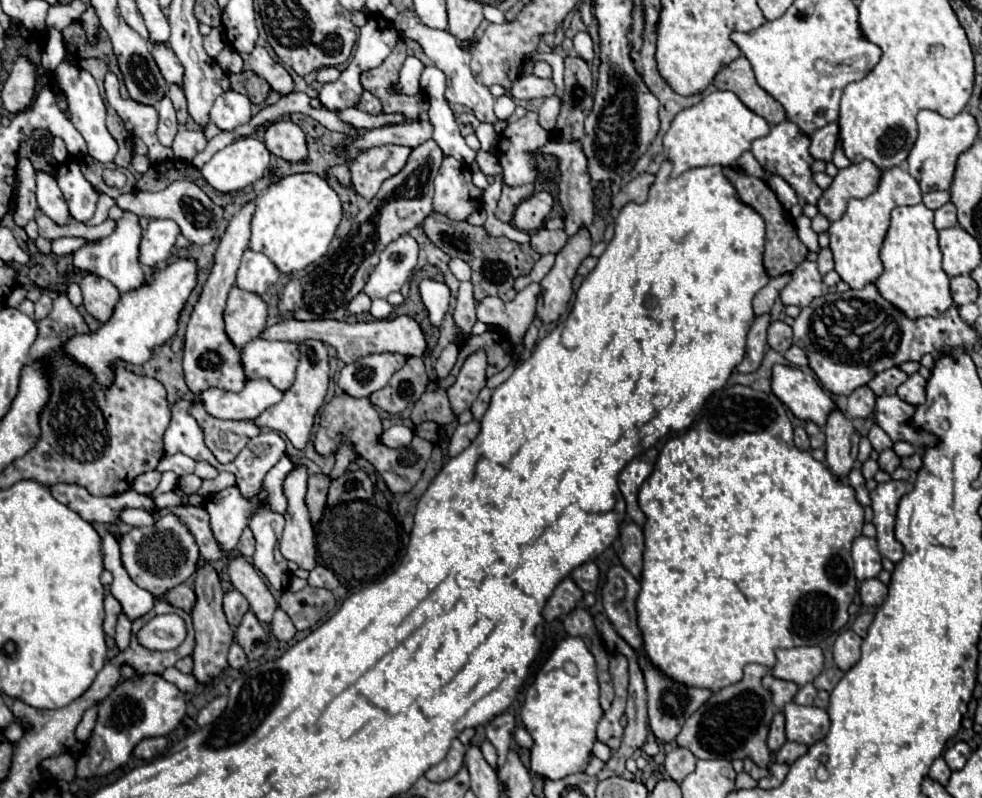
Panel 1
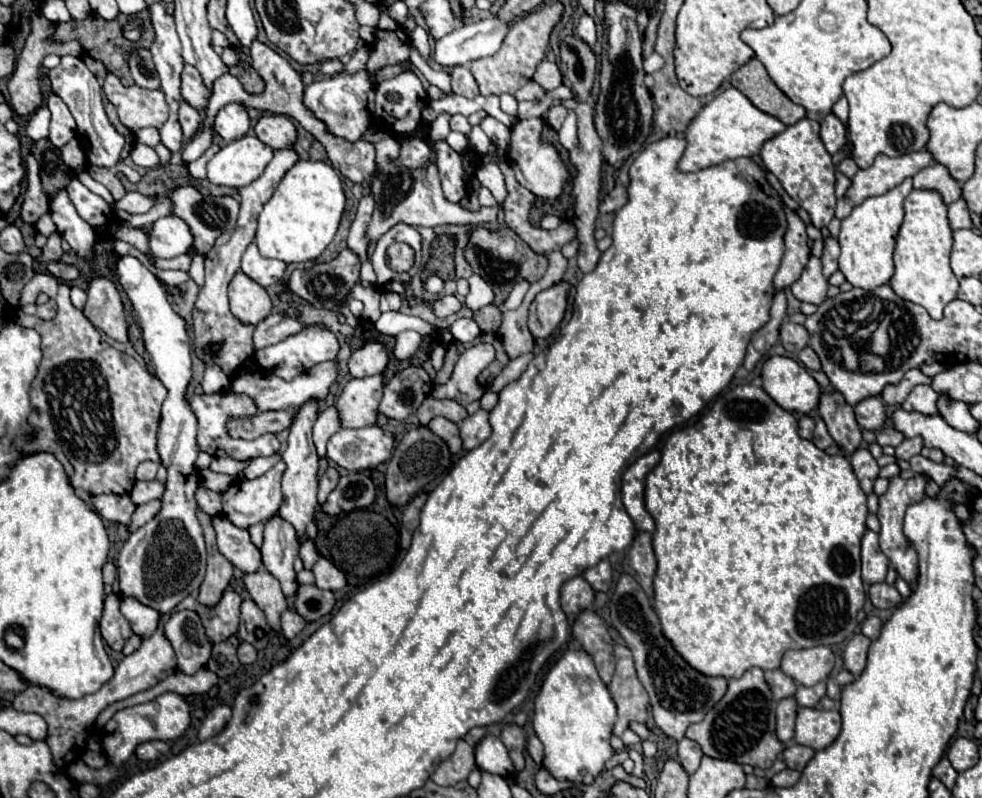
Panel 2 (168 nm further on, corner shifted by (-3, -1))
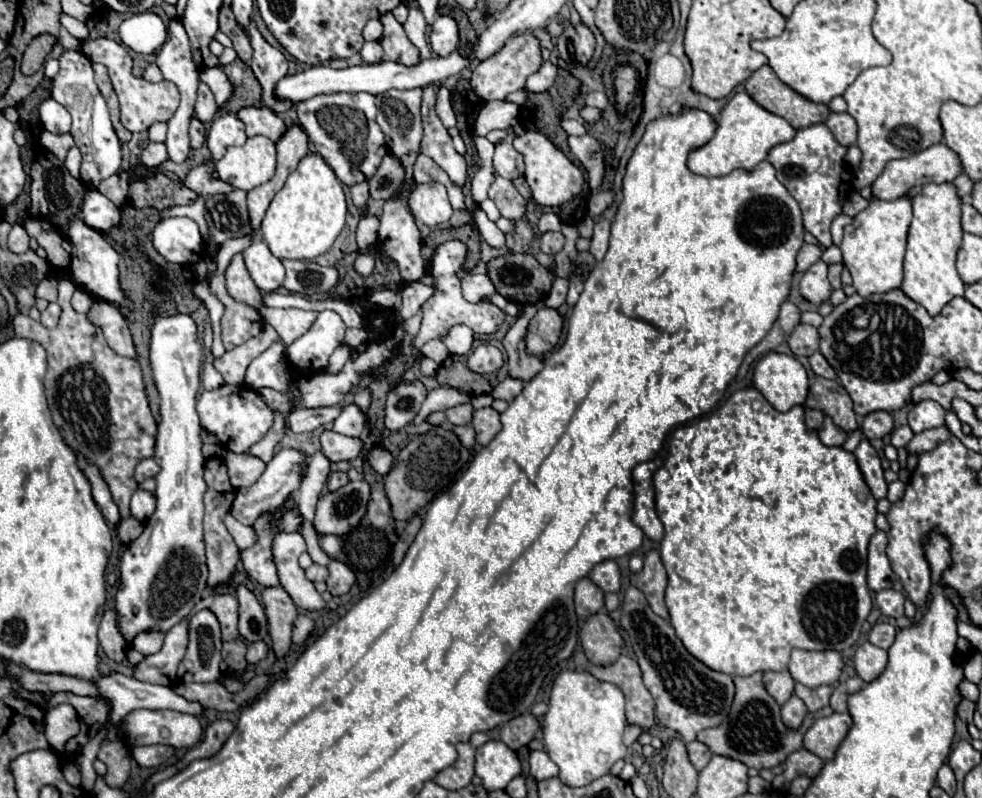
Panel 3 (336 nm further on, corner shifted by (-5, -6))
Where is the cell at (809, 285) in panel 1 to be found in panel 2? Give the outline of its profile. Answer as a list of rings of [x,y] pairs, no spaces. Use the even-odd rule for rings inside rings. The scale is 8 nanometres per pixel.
[[[809,257],[809,263],[805,265],[801,277],[791,285],[793,295],[799,301],[807,301],[807,303],[823,303],[825,301],[825,293],[827,293],[827,279],[821,273],[821,259],[817,257]]]

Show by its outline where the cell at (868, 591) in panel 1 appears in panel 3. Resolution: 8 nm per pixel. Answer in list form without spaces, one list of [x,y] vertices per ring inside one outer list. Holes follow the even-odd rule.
[[[881,590],[881,592],[877,592],[875,602],[877,602],[879,610],[885,616],[891,616],[891,618],[903,616],[903,602],[905,602],[905,598],[903,598],[901,592],[897,592],[897,590]]]

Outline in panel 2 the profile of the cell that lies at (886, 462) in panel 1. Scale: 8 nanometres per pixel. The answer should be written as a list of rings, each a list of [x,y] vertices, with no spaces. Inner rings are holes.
[[[911,437],[911,439],[905,439],[895,451],[895,457],[897,459],[905,459],[905,461],[909,461],[913,455],[917,455],[919,451],[923,449],[923,439],[921,437]]]

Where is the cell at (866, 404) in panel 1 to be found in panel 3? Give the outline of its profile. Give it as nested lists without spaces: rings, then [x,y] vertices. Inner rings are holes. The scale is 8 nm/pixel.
[[[877,410],[877,412],[871,412],[867,414],[863,420],[861,420],[861,432],[867,440],[871,438],[883,438],[887,434],[891,434],[893,430],[893,416],[889,412],[883,412],[883,410]]]

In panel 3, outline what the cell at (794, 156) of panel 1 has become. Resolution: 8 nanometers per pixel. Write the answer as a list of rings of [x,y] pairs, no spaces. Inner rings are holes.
[[[813,124],[813,126],[797,130],[797,136],[793,140],[777,144],[775,148],[771,148],[771,152],[767,156],[767,160],[777,170],[779,182],[791,192],[791,196],[801,206],[805,230],[811,232],[823,246],[831,246],[833,244],[829,228],[831,228],[833,218],[841,214],[841,206],[843,206],[843,202],[845,202],[845,198],[847,198],[847,194],[851,190],[851,172],[845,168],[845,162],[843,162],[845,152],[847,152],[847,148],[841,146],[841,144],[837,144],[837,140],[833,138],[833,134],[829,132],[829,128],[825,124]]]

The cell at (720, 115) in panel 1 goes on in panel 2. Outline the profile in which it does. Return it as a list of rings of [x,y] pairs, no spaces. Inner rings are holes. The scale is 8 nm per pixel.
[[[729,87],[721,95],[717,95],[711,103],[707,103],[707,107],[703,107],[703,111],[691,121],[691,127],[687,127],[685,131],[687,147],[679,161],[679,169],[699,171],[729,159],[759,155],[761,145],[785,129],[787,125],[783,121],[757,109],[739,89]]]

